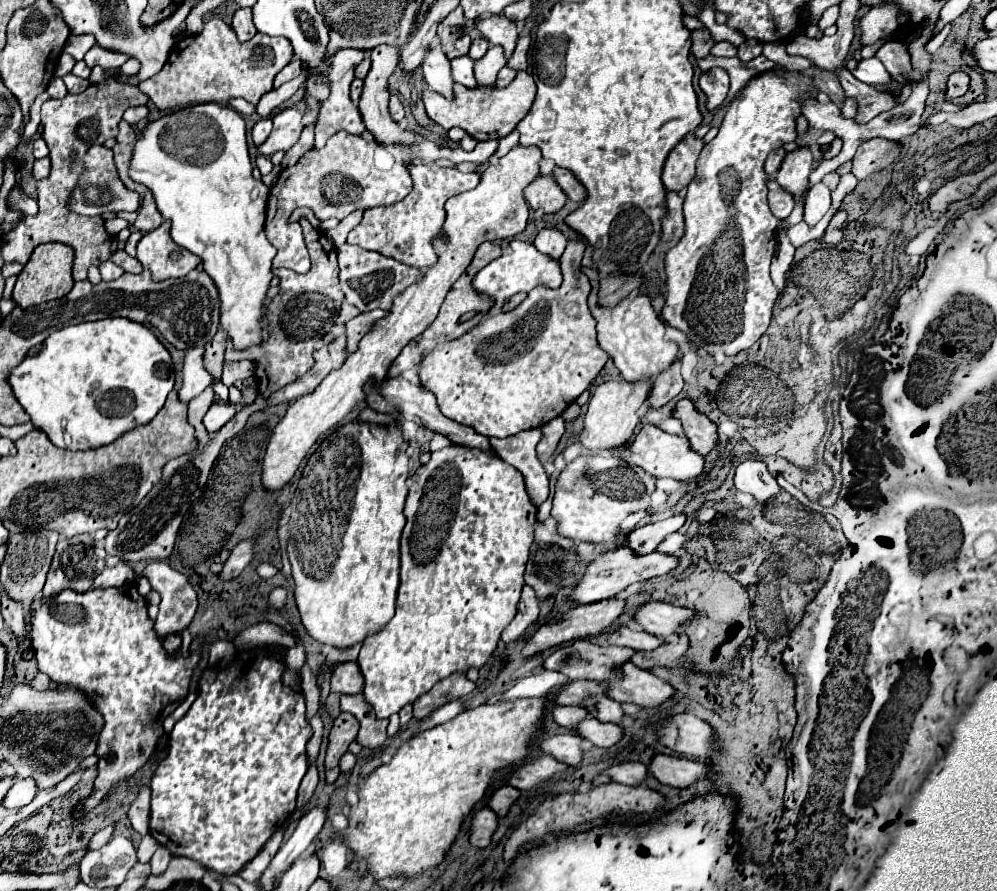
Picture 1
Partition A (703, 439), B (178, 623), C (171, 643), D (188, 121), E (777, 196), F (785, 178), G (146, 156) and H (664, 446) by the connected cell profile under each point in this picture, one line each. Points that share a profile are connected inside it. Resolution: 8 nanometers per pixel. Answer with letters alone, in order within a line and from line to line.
A
B
C
D G
E
F
H

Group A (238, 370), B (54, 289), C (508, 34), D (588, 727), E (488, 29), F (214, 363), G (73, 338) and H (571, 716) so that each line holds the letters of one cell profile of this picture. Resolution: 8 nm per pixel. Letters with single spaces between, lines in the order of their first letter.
A
B
C E
D
F
G
H

